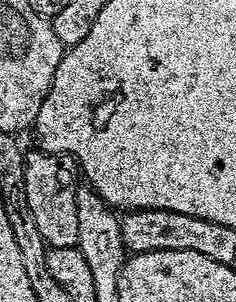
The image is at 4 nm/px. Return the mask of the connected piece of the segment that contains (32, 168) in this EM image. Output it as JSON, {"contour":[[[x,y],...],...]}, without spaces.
{"contour":[[[31,148],[25,154],[25,196],[29,196],[29,209],[41,236],[50,248],[77,246],[77,187],[81,171],[69,154],[46,154]]]}

